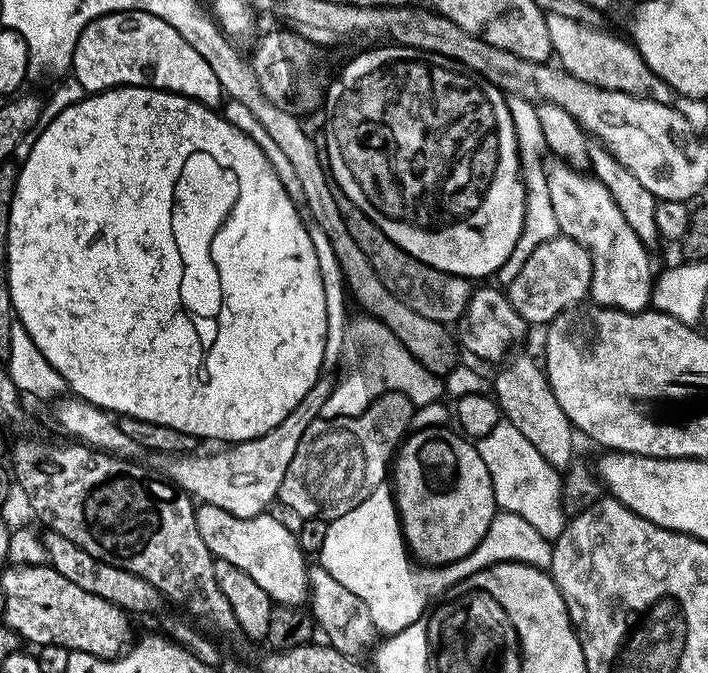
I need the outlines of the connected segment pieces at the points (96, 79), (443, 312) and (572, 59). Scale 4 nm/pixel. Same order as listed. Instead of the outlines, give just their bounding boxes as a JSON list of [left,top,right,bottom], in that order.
[[70,12,226,109],[330,182,474,326],[546,14,674,104]]

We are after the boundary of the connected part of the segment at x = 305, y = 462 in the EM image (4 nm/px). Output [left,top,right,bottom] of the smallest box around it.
[279,392,414,522]

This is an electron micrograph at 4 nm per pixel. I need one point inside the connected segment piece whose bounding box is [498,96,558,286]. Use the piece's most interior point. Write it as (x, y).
(539, 225)

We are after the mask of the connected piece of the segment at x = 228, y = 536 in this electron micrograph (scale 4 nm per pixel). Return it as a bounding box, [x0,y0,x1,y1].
[196,503,310,604]

